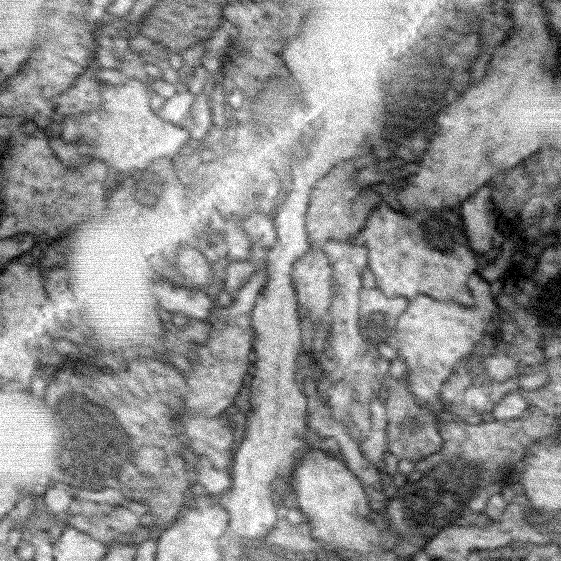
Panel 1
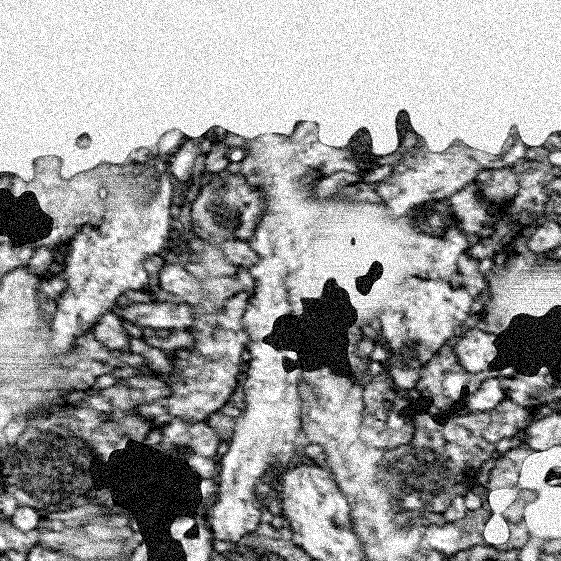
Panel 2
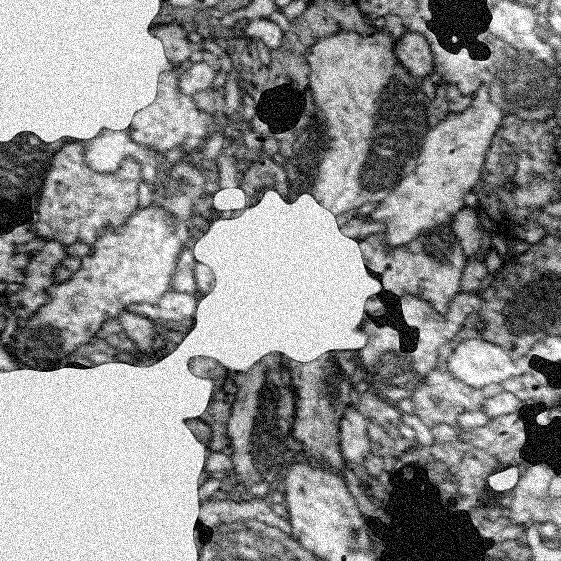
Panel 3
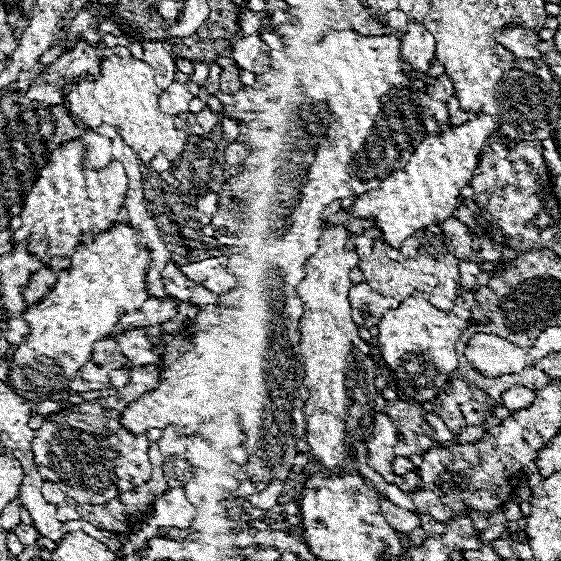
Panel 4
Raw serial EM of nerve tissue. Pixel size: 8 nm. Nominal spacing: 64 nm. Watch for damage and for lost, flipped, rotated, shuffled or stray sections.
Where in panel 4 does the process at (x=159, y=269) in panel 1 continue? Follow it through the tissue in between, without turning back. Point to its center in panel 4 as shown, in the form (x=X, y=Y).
(x=209, y=273)

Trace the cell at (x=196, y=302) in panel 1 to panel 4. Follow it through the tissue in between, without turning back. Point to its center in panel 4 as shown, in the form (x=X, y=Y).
(x=156, y=313)

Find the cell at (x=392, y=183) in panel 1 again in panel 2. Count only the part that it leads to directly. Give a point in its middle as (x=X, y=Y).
(x=361, y=193)

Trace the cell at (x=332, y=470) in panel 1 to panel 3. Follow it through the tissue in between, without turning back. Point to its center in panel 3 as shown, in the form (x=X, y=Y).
(x=324, y=517)

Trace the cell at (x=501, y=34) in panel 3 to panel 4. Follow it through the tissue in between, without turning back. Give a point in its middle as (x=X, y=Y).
(x=523, y=44)

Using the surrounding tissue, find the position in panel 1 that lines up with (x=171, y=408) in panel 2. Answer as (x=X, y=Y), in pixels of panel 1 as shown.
(x=187, y=400)

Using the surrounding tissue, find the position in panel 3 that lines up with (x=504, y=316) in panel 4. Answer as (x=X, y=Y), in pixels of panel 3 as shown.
(x=502, y=323)

